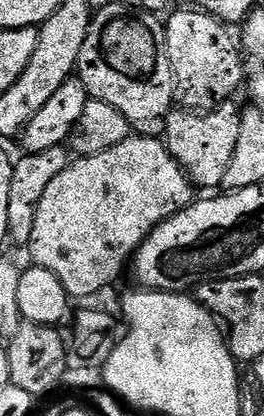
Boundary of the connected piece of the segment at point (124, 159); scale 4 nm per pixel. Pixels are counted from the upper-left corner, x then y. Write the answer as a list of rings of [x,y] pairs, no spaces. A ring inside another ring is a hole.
[[[132,136],[117,144],[117,148],[109,148],[109,152],[97,152],[88,158],[76,157],[68,161],[65,172],[53,176],[53,184],[45,188],[45,196],[41,196],[41,204],[37,204],[29,243],[30,261],[41,268],[49,268],[72,299],[91,298],[110,282],[118,280],[119,273],[126,266],[128,269],[135,251],[151,235],[153,228],[191,205],[195,193],[196,187],[187,173],[157,138]]]

